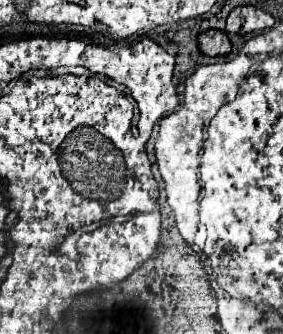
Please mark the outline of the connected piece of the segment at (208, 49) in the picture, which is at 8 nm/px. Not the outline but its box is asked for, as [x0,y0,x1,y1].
[198,29,232,57]

